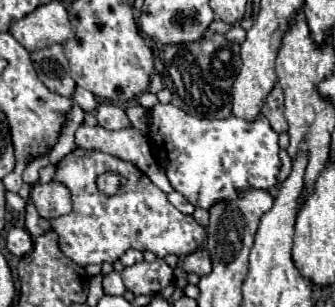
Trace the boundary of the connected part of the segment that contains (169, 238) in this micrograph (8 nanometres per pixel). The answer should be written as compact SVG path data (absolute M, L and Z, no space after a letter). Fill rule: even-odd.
M74 149L70 155L66 155L58 165L56 165L56 181L64 183L70 191L72 191L72 211L68 215L62 215L55 219L43 219L37 213L34 205L30 202L25 207L25 227L32 235L42 235L48 229L58 231L60 235L60 249L64 251L66 257L70 257L74 263L78 265L90 265L90 263L114 263L118 261L128 249L138 249L138 251L152 251L158 257L166 257L170 253L174 255L190 255L192 251L196 251L202 241L206 239L206 229L200 227L196 223L196 219L192 215L184 215L180 213L166 197L166 193L162 193L136 165L122 161L114 155L102 153L102 151L86 151L86 149ZM104 173L114 173L122 177L122 185L118 189L116 195L104 195L98 185L96 179Z

